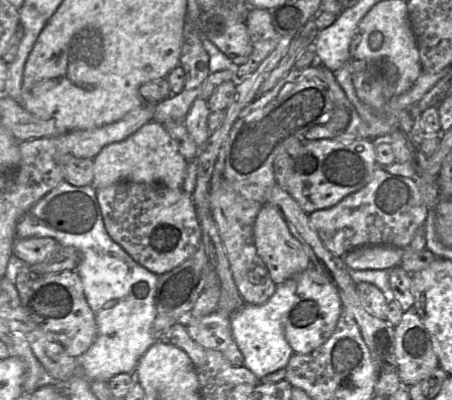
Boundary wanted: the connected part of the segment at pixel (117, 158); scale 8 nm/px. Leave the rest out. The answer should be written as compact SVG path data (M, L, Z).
M149 121L125 140L106 145L93 158L93 183L95 189L120 181L131 181L147 185L162 185L171 189L182 188L188 161L178 152L177 147L162 124Z

